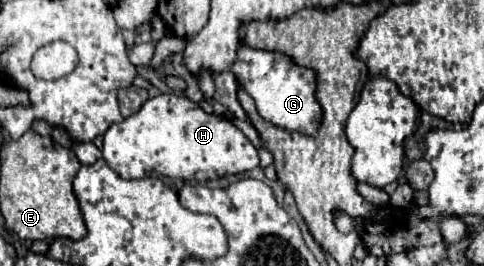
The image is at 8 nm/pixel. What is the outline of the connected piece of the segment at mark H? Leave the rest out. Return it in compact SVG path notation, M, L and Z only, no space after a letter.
M159 94L149 98L139 112L131 114L119 124L113 124L105 132L103 140L103 158L105 162L121 176L121 178L145 178L153 170L169 176L169 178L183 178L183 180L217 180L231 174L241 174L259 166L257 148L247 140L247 136L229 120L223 120L215 114L203 112L193 100L187 96L175 94Z

